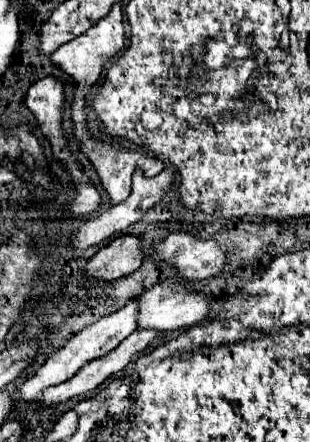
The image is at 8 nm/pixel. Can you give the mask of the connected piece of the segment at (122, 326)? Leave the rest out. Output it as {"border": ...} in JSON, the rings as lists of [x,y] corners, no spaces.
{"border":[[[129,301],[123,309],[111,313],[111,315],[101,317],[101,319],[95,321],[93,325],[89,325],[89,327],[85,327],[83,331],[79,331],[77,335],[73,335],[61,349],[57,349],[51,357],[45,359],[45,363],[37,369],[35,375],[31,375],[31,377],[19,387],[21,399],[23,399],[23,401],[33,401],[33,399],[37,399],[45,387],[49,387],[49,385],[59,385],[59,383],[69,381],[85,363],[93,361],[93,359],[99,359],[99,357],[107,355],[109,351],[113,351],[125,337],[129,337],[129,333],[133,333],[133,331],[137,329],[135,313],[137,313],[137,301]]]}

